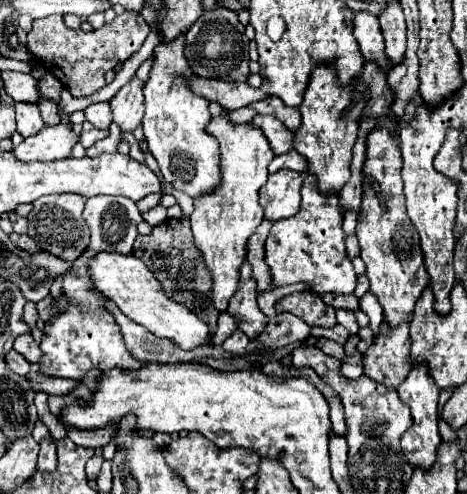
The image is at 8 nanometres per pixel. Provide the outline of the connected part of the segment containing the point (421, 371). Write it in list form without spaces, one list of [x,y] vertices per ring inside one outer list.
[[[420,365],[416,369],[410,371],[410,375],[406,377],[406,381],[400,385],[398,389],[398,395],[400,399],[410,407],[412,411],[412,419],[414,419],[414,425],[412,429],[408,429],[402,437],[400,437],[400,447],[402,447],[402,453],[406,455],[408,463],[416,469],[430,469],[436,461],[436,451],[438,451],[438,445],[442,443],[442,437],[440,437],[440,431],[438,431],[438,395],[440,395],[440,389],[436,389],[436,383],[432,381],[432,377],[428,377],[428,371]]]

